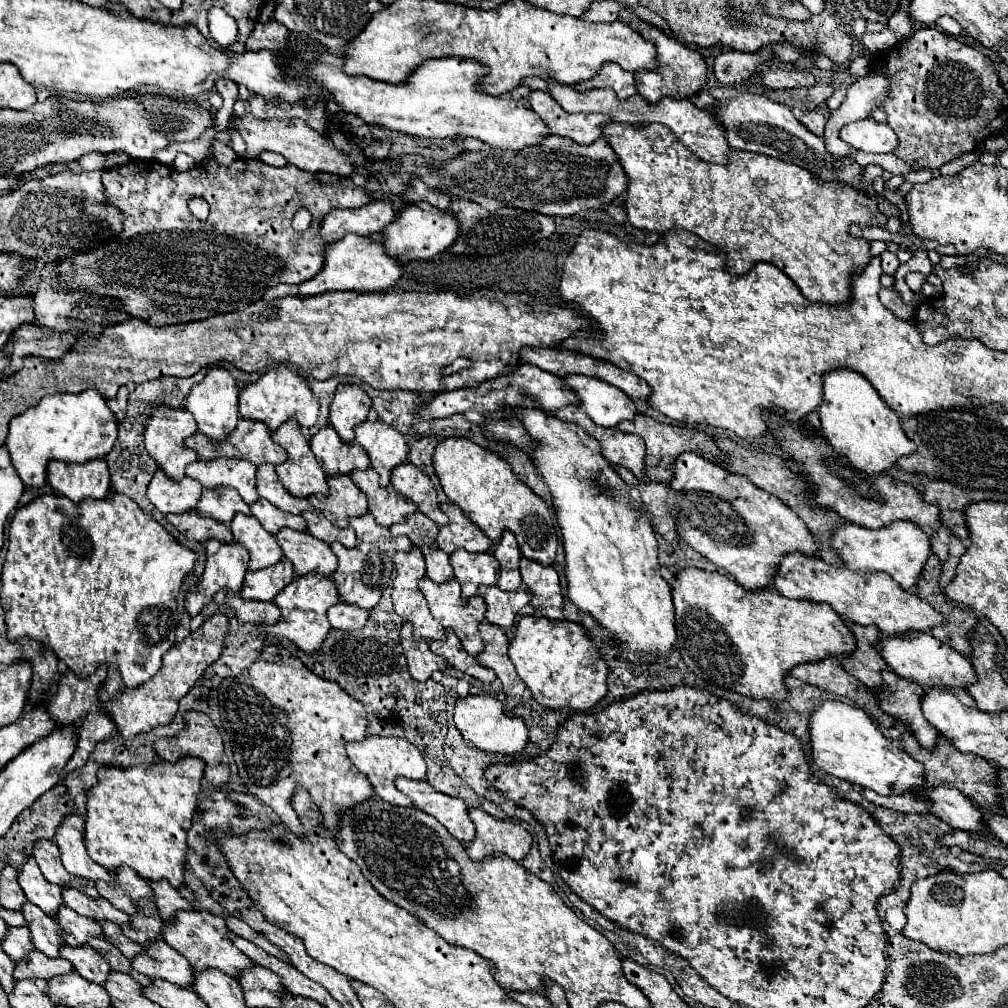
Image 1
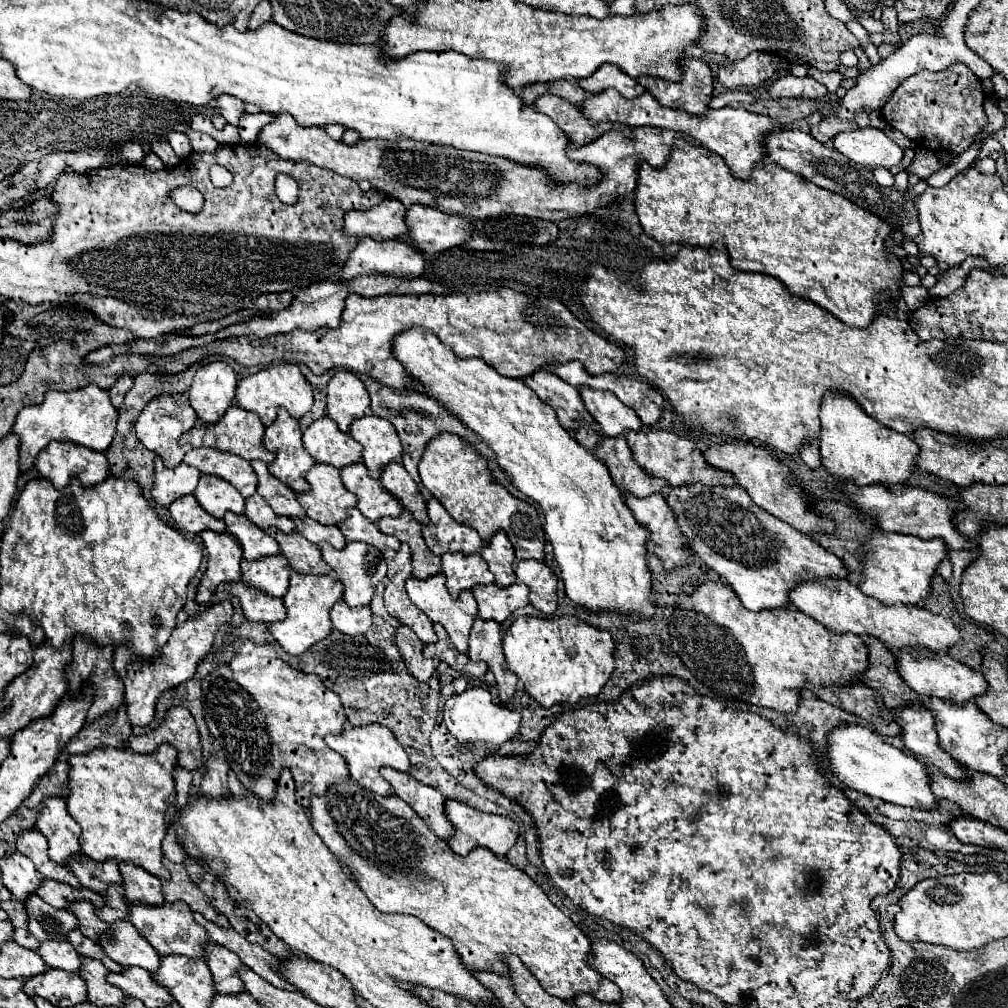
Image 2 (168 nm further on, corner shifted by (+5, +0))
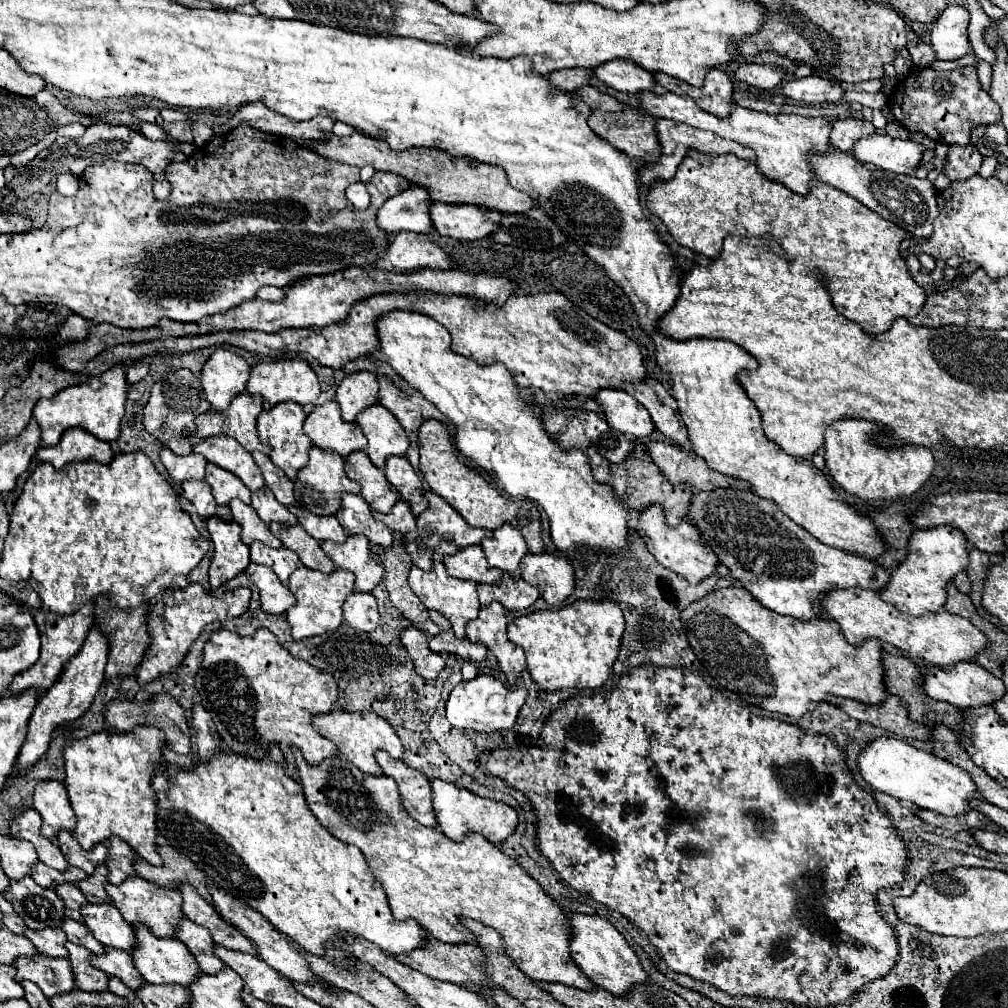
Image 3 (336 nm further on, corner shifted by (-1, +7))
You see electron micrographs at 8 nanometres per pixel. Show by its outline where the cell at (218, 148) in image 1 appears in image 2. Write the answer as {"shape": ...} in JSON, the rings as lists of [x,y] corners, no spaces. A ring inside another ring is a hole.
{"shape":[[[192,129],[186,131],[186,135],[190,137],[190,143],[192,143],[192,149],[198,151],[198,153],[216,153],[216,149],[220,147],[218,141],[206,133],[196,133]]]}

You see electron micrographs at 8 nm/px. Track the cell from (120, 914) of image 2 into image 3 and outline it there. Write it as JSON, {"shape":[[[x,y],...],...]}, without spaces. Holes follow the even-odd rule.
{"shape":[[[98,864],[94,874],[90,874],[88,878],[84,878],[84,882],[76,882],[76,886],[80,888],[80,892],[86,896],[86,900],[90,904],[100,904],[100,902],[110,902],[106,890],[104,890],[104,882],[108,880],[108,870],[104,864]]]}

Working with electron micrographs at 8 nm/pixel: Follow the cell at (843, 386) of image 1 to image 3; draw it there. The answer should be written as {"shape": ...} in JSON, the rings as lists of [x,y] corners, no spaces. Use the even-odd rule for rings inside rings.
{"shape":[[[838,420],[826,430],[824,458],[830,476],[848,494],[862,500],[894,500],[912,496],[934,472],[934,456],[924,446],[880,448],[874,446],[878,424],[866,420]]]}

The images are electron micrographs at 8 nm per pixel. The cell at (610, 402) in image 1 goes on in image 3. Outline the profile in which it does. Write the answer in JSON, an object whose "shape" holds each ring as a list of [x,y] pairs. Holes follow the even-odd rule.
{"shape":[[[600,390],[594,400],[600,404],[614,430],[632,434],[634,440],[642,440],[654,432],[654,422],[648,410],[632,394],[622,390]]]}

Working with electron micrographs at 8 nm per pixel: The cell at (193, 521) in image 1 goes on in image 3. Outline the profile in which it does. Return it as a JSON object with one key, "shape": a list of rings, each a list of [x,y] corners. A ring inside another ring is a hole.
{"shape":[[[188,480],[188,482],[182,484],[182,490],[184,490],[184,496],[196,506],[198,514],[204,520],[210,518],[210,516],[220,516],[222,520],[232,520],[232,514],[230,514],[228,506],[218,506],[214,502],[212,490],[210,490],[210,486],[204,480],[200,480],[200,482]]]}

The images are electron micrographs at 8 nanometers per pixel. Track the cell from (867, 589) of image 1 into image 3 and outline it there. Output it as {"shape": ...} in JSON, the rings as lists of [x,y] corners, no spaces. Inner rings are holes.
{"shape":[[[860,586],[850,590],[836,590],[830,592],[822,602],[824,614],[840,624],[842,634],[850,644],[862,644],[868,638],[878,638],[904,650],[914,658],[922,658],[934,666],[946,668],[958,662],[970,662],[978,652],[988,646],[988,638],[966,618],[938,612],[938,614],[924,614],[924,616],[908,616],[900,614],[892,604],[884,602],[876,592],[864,590]]]}

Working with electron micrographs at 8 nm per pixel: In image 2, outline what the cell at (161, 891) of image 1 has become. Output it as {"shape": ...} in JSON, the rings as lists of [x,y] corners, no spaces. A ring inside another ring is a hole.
{"shape":[[[120,863],[120,871],[124,877],[124,897],[128,903],[142,903],[152,907],[164,905],[162,881],[158,877],[132,863]]]}

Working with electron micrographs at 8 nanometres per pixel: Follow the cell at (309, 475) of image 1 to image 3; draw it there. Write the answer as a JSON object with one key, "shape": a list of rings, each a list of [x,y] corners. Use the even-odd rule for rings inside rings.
{"shape":[[[280,402],[276,404],[272,410],[262,412],[258,416],[258,438],[272,448],[270,452],[270,460],[282,468],[286,472],[286,476],[290,480],[296,480],[296,474],[300,468],[304,468],[308,464],[308,450],[312,446],[312,440],[304,434],[302,424],[306,420],[306,412],[300,404],[294,402]]]}

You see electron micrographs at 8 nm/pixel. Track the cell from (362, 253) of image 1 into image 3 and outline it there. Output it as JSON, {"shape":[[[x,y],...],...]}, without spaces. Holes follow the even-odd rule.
{"shape":[[[398,232],[390,238],[388,250],[382,258],[378,258],[374,266],[392,272],[412,272],[422,268],[450,270],[452,262],[450,256],[440,246],[436,246],[426,234]]]}

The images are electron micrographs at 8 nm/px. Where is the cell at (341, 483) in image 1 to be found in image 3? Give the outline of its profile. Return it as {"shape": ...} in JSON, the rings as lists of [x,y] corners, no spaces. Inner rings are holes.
{"shape":[[[312,446],[308,450],[308,464],[298,472],[298,480],[294,482],[294,498],[300,506],[304,506],[308,512],[318,516],[332,516],[340,510],[340,496],[342,492],[354,492],[360,494],[360,484],[352,482],[344,474],[344,458],[336,452],[322,450],[318,446]]]}

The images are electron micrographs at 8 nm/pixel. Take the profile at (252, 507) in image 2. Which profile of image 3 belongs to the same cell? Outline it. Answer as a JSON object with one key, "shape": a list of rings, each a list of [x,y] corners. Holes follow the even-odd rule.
{"shape":[[[260,488],[256,492],[252,492],[252,508],[256,510],[256,514],[266,522],[284,522],[284,524],[290,524],[294,526],[296,524],[296,518],[288,512],[288,508],[284,508],[272,494],[270,488]]]}

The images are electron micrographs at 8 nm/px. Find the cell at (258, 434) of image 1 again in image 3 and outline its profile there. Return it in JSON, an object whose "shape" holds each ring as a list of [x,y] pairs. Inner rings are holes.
{"shape":[[[248,390],[240,392],[232,404],[222,412],[206,412],[200,418],[196,418],[196,436],[208,438],[226,434],[240,442],[248,452],[260,450],[264,454],[270,452],[268,446],[264,446],[258,440],[256,434],[256,418],[262,412],[262,398],[258,394],[250,394]]]}

